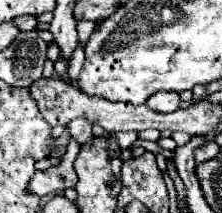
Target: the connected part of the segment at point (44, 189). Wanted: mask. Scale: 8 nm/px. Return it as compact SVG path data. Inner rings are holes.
M72 139L66 147L66 153L62 161L48 171L36 171L30 179L30 193L34 195L50 195L50 193L62 193L68 187L74 187L78 183L78 175L74 171L74 159L80 153L80 145Z

